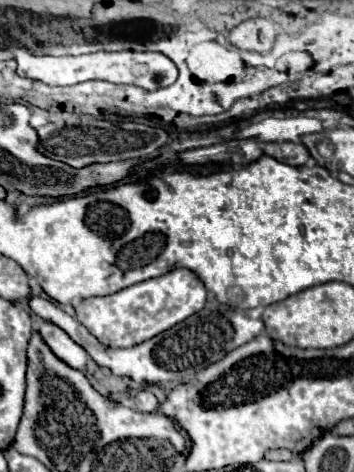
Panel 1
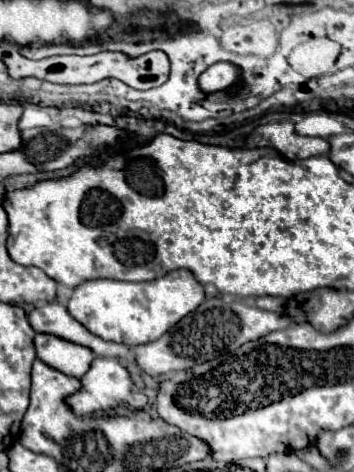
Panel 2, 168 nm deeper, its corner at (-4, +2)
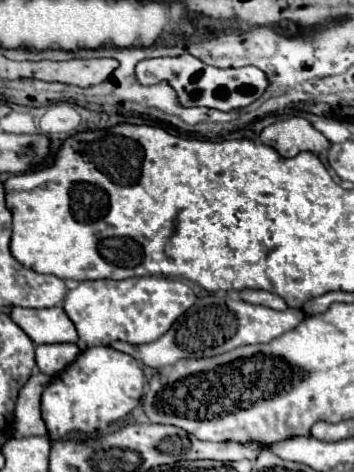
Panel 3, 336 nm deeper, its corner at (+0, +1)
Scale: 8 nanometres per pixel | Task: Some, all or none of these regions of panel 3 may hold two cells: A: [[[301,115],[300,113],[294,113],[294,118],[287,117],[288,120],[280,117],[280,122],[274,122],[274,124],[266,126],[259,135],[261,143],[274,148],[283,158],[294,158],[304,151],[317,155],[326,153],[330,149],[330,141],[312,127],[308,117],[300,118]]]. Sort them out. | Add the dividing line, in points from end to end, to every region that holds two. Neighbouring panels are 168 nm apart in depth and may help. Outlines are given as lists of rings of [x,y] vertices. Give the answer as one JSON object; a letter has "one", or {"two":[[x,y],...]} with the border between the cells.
{"A":"one"}

